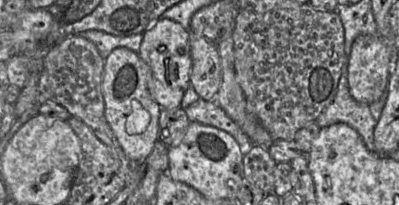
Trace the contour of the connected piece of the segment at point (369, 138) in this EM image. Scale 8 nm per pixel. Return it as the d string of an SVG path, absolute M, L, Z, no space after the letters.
M347 64L343 65L334 100L316 119L316 123L321 128L339 122L354 128L362 137L366 147L370 151L377 152L374 141L374 129L377 121L372 116L369 104L359 102L351 95Z

